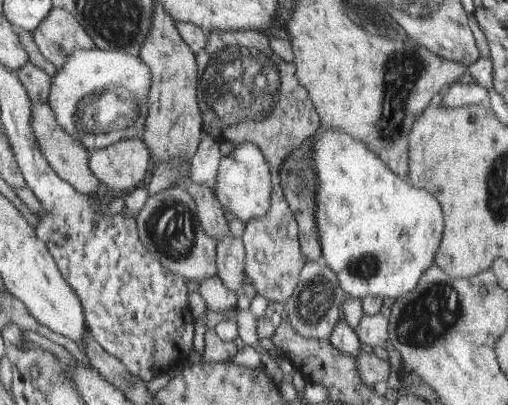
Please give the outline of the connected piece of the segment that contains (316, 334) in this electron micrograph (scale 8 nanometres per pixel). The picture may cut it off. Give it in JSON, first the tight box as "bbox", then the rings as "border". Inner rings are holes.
{"bbox":[284,254,344,340],"border":[[[322,254],[318,259],[310,260],[302,269],[300,282],[292,296],[284,302],[290,323],[294,324],[294,328],[297,328],[302,335],[310,336],[310,339],[328,340],[330,338],[328,334],[340,320],[340,304],[344,300],[344,291],[337,273],[329,267]]]}

